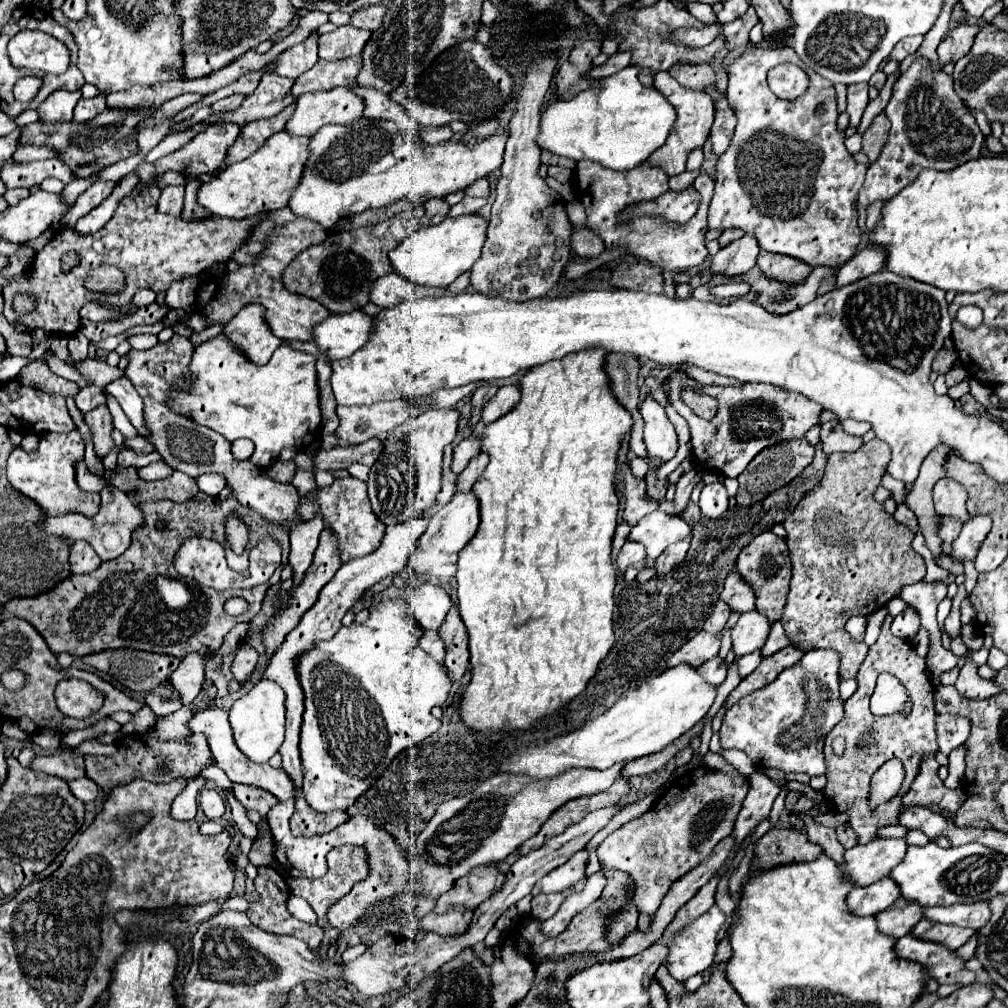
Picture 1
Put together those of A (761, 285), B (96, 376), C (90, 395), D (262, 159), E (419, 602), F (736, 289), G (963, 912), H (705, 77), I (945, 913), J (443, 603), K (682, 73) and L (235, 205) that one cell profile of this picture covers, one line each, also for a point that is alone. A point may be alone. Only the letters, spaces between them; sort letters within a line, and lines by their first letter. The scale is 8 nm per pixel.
A
B
C
D L
E J
F
G I
H K

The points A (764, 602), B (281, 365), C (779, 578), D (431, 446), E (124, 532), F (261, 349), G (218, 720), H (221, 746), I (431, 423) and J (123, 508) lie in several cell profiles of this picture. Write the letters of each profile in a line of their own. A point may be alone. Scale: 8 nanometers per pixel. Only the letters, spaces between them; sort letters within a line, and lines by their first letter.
A C
B
D I
E J
F
G H

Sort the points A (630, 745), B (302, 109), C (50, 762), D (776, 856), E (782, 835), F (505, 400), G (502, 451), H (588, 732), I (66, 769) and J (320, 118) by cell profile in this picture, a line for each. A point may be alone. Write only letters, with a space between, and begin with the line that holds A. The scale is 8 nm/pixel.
A H
B J
C I
D E
F
G

